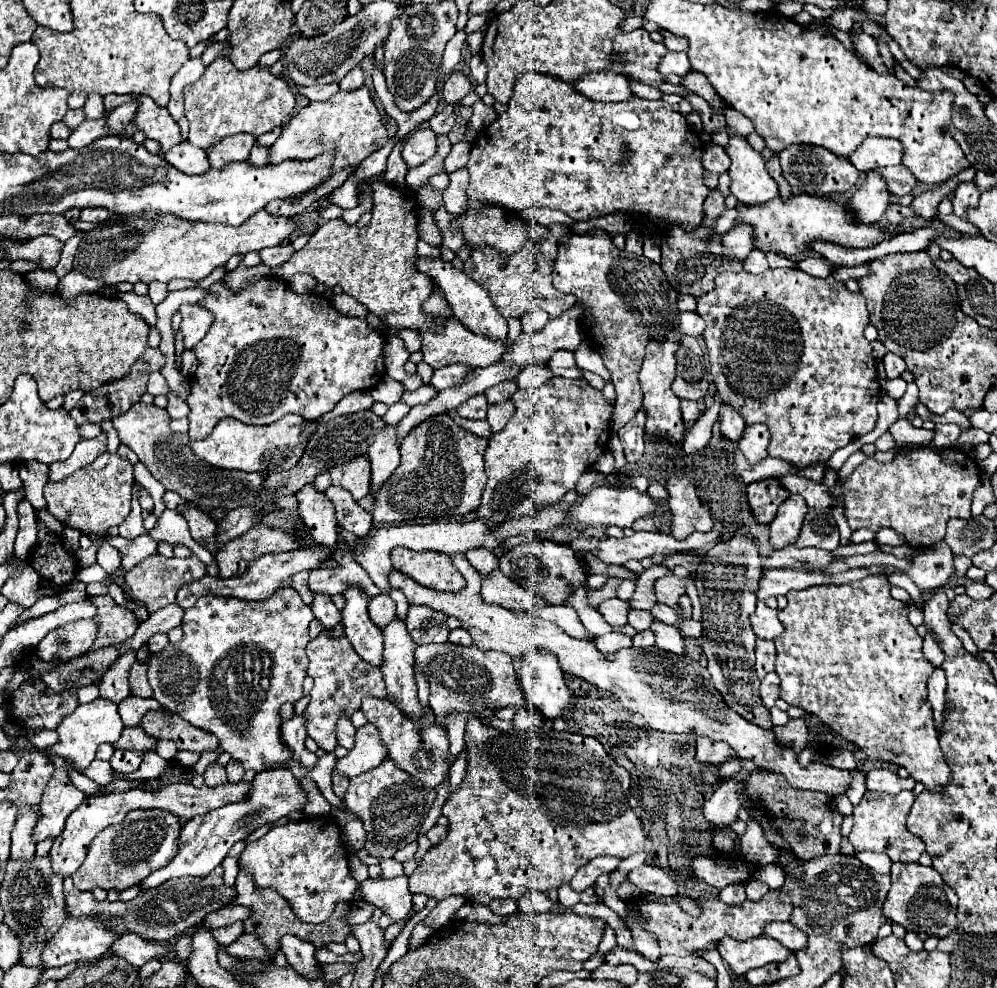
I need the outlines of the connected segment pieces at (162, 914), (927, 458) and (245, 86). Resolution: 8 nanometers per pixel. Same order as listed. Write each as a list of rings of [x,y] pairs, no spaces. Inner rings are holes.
[[[217,866],[209,876],[193,878],[183,876],[169,880],[167,884],[161,884],[161,888],[153,888],[151,892],[143,892],[131,902],[95,902],[91,892],[79,892],[71,878],[65,878],[65,904],[71,908],[71,916],[89,916],[97,914],[103,916],[103,920],[111,920],[111,928],[119,928],[119,932],[135,932],[139,936],[145,936],[145,940],[157,940],[165,942],[171,940],[185,930],[193,928],[203,920],[205,914],[217,912],[223,906],[229,906],[235,900],[235,886],[227,886],[223,880],[223,868]]]
[[[927,446],[903,448],[889,464],[881,464],[875,458],[867,458],[861,466],[853,470],[853,474],[845,482],[835,482],[829,494],[833,498],[833,506],[837,506],[839,498],[843,498],[843,510],[851,530],[869,528],[877,532],[881,528],[893,528],[895,532],[905,536],[909,546],[929,548],[945,538],[945,526],[951,518],[971,518],[971,498],[975,488],[979,486],[979,474],[979,466],[967,456],[953,456],[951,460],[949,450],[933,450]]]
[[[217,56],[213,60],[213,64],[205,70],[205,74],[191,86],[185,88],[185,116],[189,120],[189,142],[199,146],[199,148],[209,148],[215,140],[221,140],[223,136],[231,136],[231,134],[253,134],[253,136],[261,136],[265,132],[271,132],[275,126],[283,126],[289,122],[289,114],[295,108],[295,94],[293,90],[287,86],[287,82],[283,78],[275,78],[271,76],[269,68],[251,68],[245,72],[239,72],[231,60],[223,60],[221,56]]]

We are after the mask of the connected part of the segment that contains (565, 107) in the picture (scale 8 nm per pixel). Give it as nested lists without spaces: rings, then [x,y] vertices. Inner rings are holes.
[[[525,72],[525,74],[517,76],[515,96],[509,100],[509,110],[503,112],[501,118],[497,118],[491,126],[481,130],[473,142],[471,156],[467,162],[467,170],[471,174],[467,196],[471,200],[489,202],[499,208],[509,208],[509,210],[517,210],[517,212],[533,208],[533,206],[553,208],[553,210],[565,212],[573,220],[591,220],[591,218],[599,218],[599,216],[623,210],[623,212],[631,214],[651,234],[661,232],[667,224],[683,224],[689,230],[693,230],[695,224],[699,224],[703,220],[703,202],[709,194],[709,188],[703,184],[703,166],[701,164],[703,149],[701,147],[703,147],[701,138],[695,136],[695,132],[689,128],[687,120],[679,112],[673,112],[673,108],[663,100],[641,100],[641,98],[633,96],[631,100],[623,100],[623,102],[593,102],[593,100],[587,100],[587,98],[575,94],[571,84],[567,84],[567,82],[561,82],[557,78],[543,76],[537,72]]]

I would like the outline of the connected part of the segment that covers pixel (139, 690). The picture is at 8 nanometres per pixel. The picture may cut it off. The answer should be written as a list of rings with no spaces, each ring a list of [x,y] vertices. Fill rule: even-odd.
[[[135,662],[129,674],[129,684],[131,684],[131,694],[133,696],[143,696],[143,692],[151,692],[151,688],[145,690],[145,686],[149,686],[147,682],[147,662],[139,664]]]

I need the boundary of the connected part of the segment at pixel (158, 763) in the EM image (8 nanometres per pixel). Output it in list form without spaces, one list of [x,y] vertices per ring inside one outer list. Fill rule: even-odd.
[[[147,750],[144,753],[144,758],[140,767],[135,772],[122,774],[114,771],[114,773],[117,780],[146,780],[159,777],[165,771],[165,768],[167,768],[167,766],[169,766],[169,761],[163,760],[157,755],[156,752]]]

